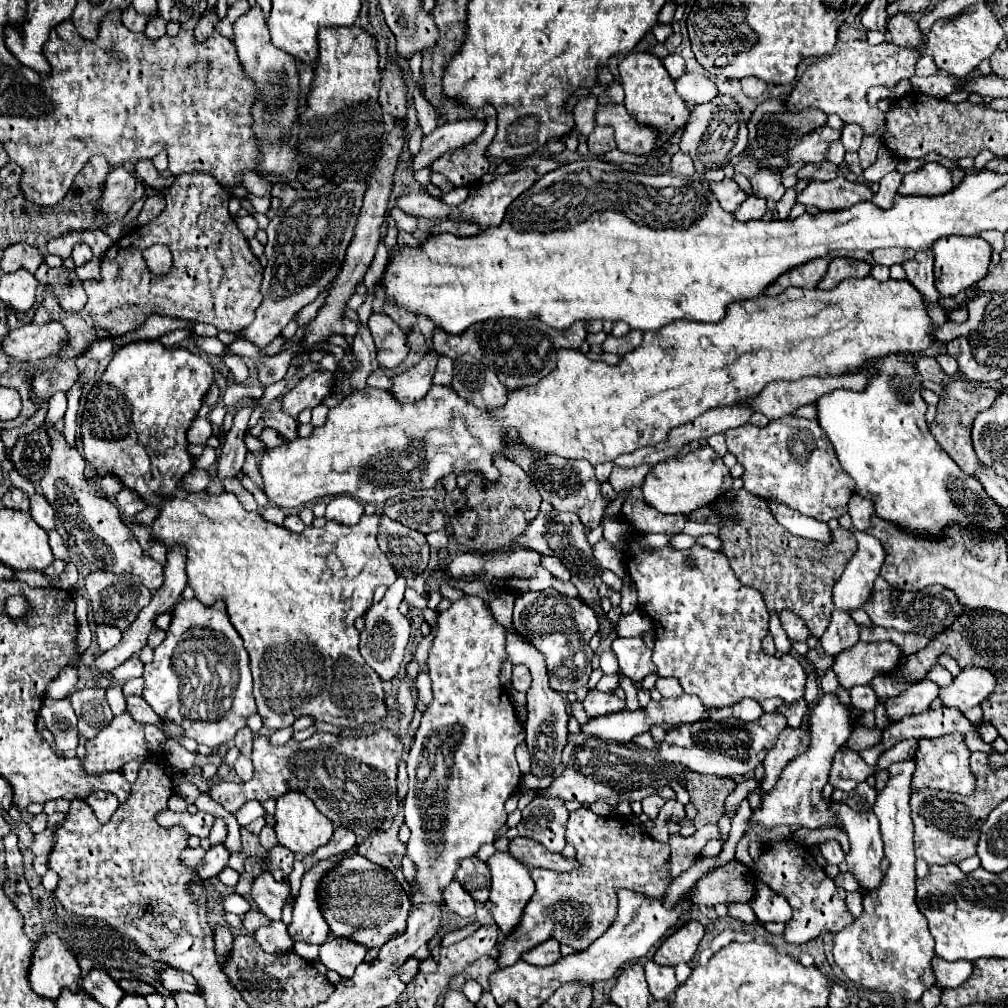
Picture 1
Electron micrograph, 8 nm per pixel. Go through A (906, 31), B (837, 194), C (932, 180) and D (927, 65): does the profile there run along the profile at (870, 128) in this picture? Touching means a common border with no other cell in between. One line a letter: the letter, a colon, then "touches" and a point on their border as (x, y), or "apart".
A: touches (902, 46)
B: apart
C: apart
D: touches (916, 62)

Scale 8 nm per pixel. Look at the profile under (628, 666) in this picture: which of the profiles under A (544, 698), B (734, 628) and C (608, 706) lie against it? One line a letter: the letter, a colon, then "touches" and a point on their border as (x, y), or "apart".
A: apart
B: touches (652, 661)
C: apart

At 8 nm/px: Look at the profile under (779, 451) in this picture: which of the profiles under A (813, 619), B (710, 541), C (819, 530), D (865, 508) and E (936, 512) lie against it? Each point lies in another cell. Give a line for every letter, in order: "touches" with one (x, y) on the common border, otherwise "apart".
A: touches (753, 493)
B: apart
C: touches (798, 511)
D: touches (848, 502)
E: touches (836, 454)

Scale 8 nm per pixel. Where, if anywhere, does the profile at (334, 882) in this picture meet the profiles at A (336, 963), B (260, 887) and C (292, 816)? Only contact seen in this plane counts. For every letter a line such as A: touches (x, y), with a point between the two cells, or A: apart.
A: touches (349, 939)
B: apart
C: apart

